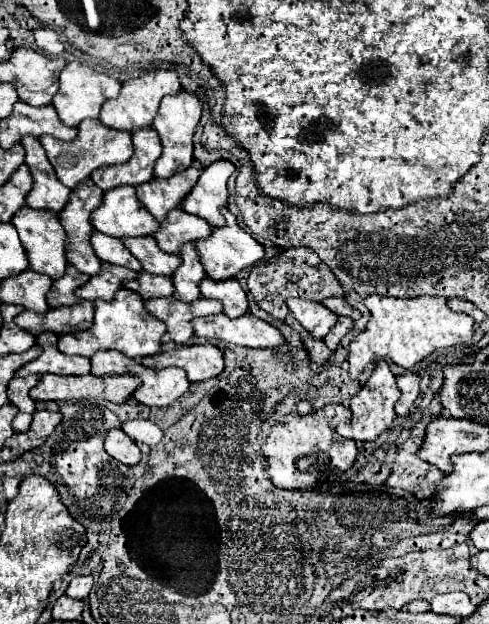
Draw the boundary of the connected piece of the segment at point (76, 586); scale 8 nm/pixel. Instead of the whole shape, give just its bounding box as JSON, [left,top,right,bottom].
[66,576,92,600]

